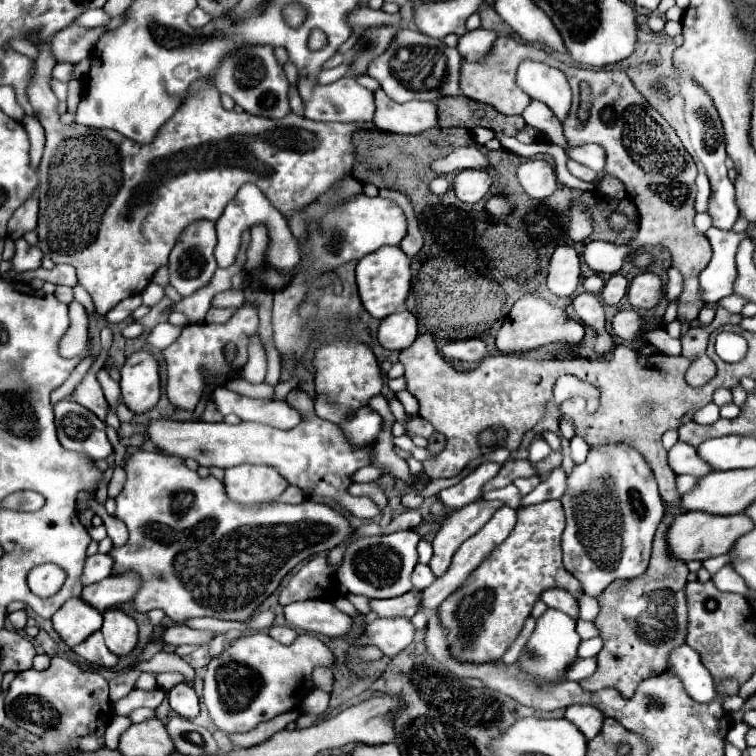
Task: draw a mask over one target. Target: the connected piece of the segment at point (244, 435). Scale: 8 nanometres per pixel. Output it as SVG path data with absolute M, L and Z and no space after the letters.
M293 387L291 393L293 407L301 411L303 423L291 431L275 429L261 423L205 423L205 421L153 421L149 425L149 437L155 447L163 449L167 455L177 455L181 459L191 457L205 467L229 469L235 465L267 465L277 469L291 485L305 489L309 497L327 497L339 503L347 513L359 519L373 519L379 511L367 497L349 495L349 485L353 483L353 473L365 465L373 463L373 445L355 447L343 433L339 425L319 419L313 411L313 399L307 391Z

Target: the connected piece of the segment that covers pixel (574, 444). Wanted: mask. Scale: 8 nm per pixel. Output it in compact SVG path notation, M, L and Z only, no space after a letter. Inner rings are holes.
M573 435L573 439L571 439L571 459L573 459L573 463L581 463L587 457L587 451L589 451L587 441L579 435Z

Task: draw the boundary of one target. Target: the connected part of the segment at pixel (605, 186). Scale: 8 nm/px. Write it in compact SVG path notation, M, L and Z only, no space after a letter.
M603 177L603 181L599 183L599 189L601 189L601 193L605 193L607 197L613 197L613 199L627 197L623 183L619 179L613 179L613 177Z

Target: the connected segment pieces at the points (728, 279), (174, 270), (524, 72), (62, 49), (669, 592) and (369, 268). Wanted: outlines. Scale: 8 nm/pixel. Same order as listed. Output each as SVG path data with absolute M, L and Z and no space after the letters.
M712 228L712 232L706 232L705 235L711 244L713 254L709 265L699 275L701 299L719 301L733 293L735 251L739 241L747 237L747 231L734 233Z
M193 221L191 225L187 225L183 229L181 237L175 241L175 247L171 249L171 255L169 255L167 269L169 269L169 283L183 297L195 293L197 289L205 287L211 281L211 277L217 269L217 263L213 257L215 243L217 243L217 235L215 235L215 223L213 221Z
M523 61L517 69L515 81L531 99L549 105L561 123L567 119L571 107L571 89L559 69L535 61Z
M69 25L61 31L57 31L51 39L51 51L57 61L77 63L91 55L97 39L105 33L103 27L85 29L77 25Z
M671 507L667 517L661 521L653 541L653 553L647 573L633 581L613 581L597 599L601 611L595 619L595 625L599 627L601 639L605 643L597 655L597 671L589 679L583 679L579 683L585 691L615 687L621 695L631 697L639 681L665 673L669 669L669 653L685 643L685 583L689 569L681 561L671 561L665 551L665 529L677 513L679 511Z
M381 247L365 255L365 259L359 259L357 263L359 297L371 317L383 319L399 311L405 305L407 293L411 289L411 267L409 265L411 265L411 259L399 247Z

